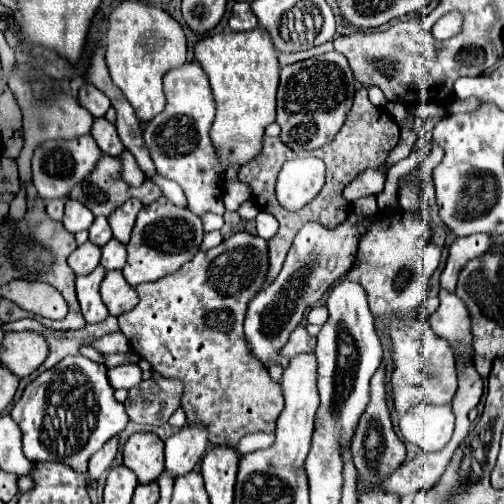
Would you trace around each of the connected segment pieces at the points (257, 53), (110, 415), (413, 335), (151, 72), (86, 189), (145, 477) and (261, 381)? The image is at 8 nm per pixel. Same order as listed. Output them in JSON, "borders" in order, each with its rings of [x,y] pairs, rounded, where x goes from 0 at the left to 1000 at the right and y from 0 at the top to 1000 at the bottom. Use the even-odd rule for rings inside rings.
{"borders":[[[[504,58],[492,65],[429,65],[401,73],[385,93],[385,113],[401,129],[405,145],[417,157],[429,204],[429,236],[417,256],[417,276],[429,296],[433,319],[444,335],[452,327],[488,327],[500,312],[512,312],[520,300],[520,272],[536,244],[548,240],[548,185],[552,177],[552,117],[548,97],[524,58]]],[[[163,704],[127,708],[111,728],[87,736],[67,756],[60,756],[52,764],[44,788],[28,800],[20,823],[44,855],[44,895],[48,895],[56,915],[63,915],[63,919],[79,919],[79,915],[127,919],[155,938],[171,938],[175,911],[218,867],[242,859],[242,851],[254,839],[254,823],[246,815],[246,804],[226,792],[226,772],[214,768],[210,724],[194,724],[194,720],[187,720]]],[[[778,629],[770,641],[770,669],[778,681],[778,792],[790,819],[806,819],[817,804],[893,804],[909,772],[901,696],[893,681],[869,669],[845,633],[802,633]]],[[[242,2],[214,34],[210,65],[210,129],[222,165],[246,185],[278,240],[306,236],[325,220],[329,192],[321,185],[321,153],[345,133],[369,125],[369,69],[353,42],[325,18],[278,2]]],[[[202,308],[198,319],[190,323],[187,339],[183,339],[163,363],[155,363],[155,367],[135,383],[139,395],[151,395],[151,399],[159,399],[163,407],[171,407],[190,431],[194,431],[194,427],[214,431],[214,427],[218,427],[230,411],[238,411],[250,395],[270,391],[270,395],[278,395],[286,407],[298,407],[298,403],[310,399],[317,387],[321,387],[321,379],[317,379],[298,355],[290,355],[278,371],[262,371],[262,367],[254,367],[250,359],[242,359],[238,312],[214,312],[214,308]]],[[[266,859],[246,883],[246,923],[262,931],[278,958],[302,958],[325,935],[325,875],[306,859]]],[[[476,458],[413,502],[389,502],[389,510],[365,522],[349,542],[337,542],[306,562],[274,565],[270,581],[278,601],[262,617],[234,629],[238,657],[254,669],[266,700],[290,712],[310,740],[365,756],[361,812],[373,843],[405,843],[421,883],[468,887],[492,859],[540,859],[548,831],[563,812],[556,764],[540,760],[532,736],[492,700],[480,661],[484,613],[520,569],[528,538],[532,482],[508,466]]]]}

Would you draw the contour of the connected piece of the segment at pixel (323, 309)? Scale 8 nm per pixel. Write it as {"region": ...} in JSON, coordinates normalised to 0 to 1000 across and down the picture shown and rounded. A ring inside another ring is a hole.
{"region":[[[647,607],[623,609],[611,621],[611,641],[627,641],[627,645],[643,645],[651,633],[651,613]]]}

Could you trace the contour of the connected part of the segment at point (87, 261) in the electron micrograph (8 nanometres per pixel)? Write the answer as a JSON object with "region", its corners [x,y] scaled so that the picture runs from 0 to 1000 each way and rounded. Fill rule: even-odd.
{"region":[[[171,478],[167,486],[159,486],[139,510],[135,510],[135,526],[151,546],[175,546],[183,542],[194,522],[198,522],[198,490],[183,486],[179,478]]]}

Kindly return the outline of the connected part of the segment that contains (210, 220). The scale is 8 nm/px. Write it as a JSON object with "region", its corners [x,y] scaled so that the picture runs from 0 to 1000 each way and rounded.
{"region":[[[405,427],[401,431],[401,442],[405,442],[405,458],[413,462],[413,458],[429,458],[429,454],[440,454],[440,446],[444,446],[444,438],[440,438],[440,431],[437,427]]]}

